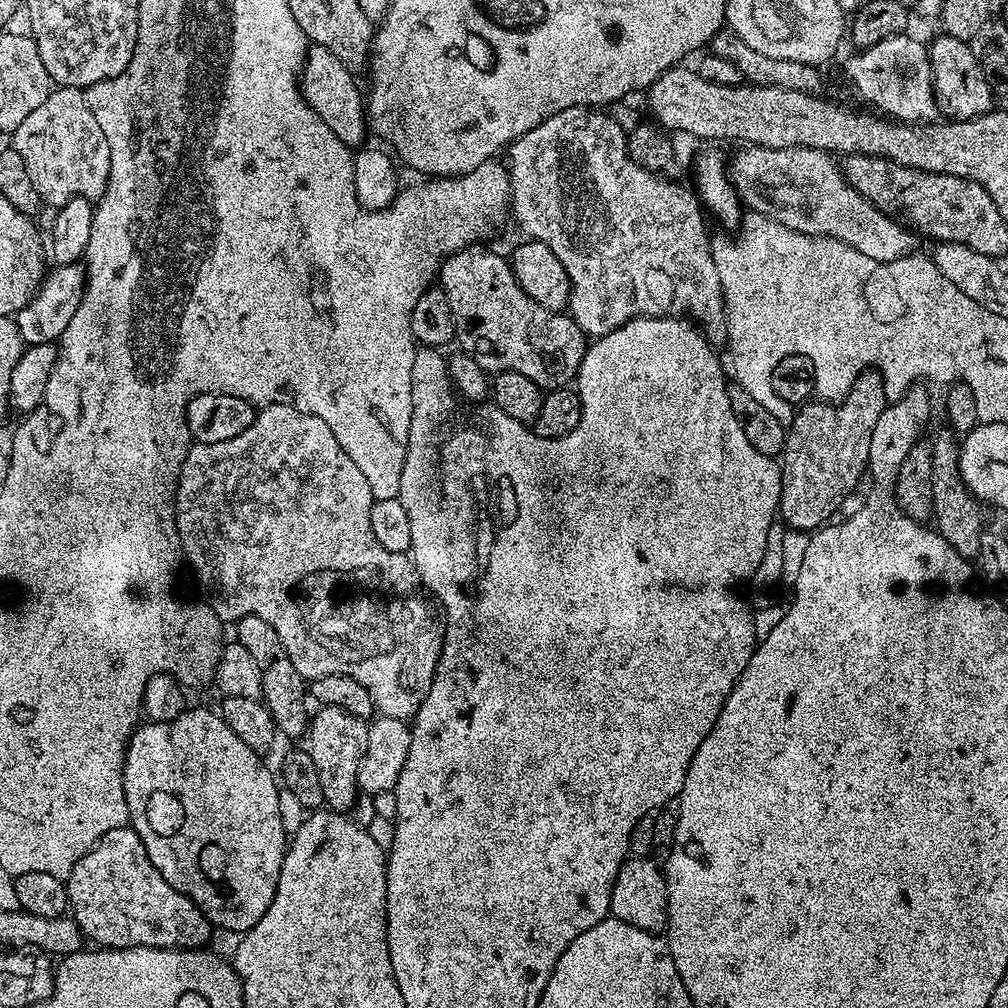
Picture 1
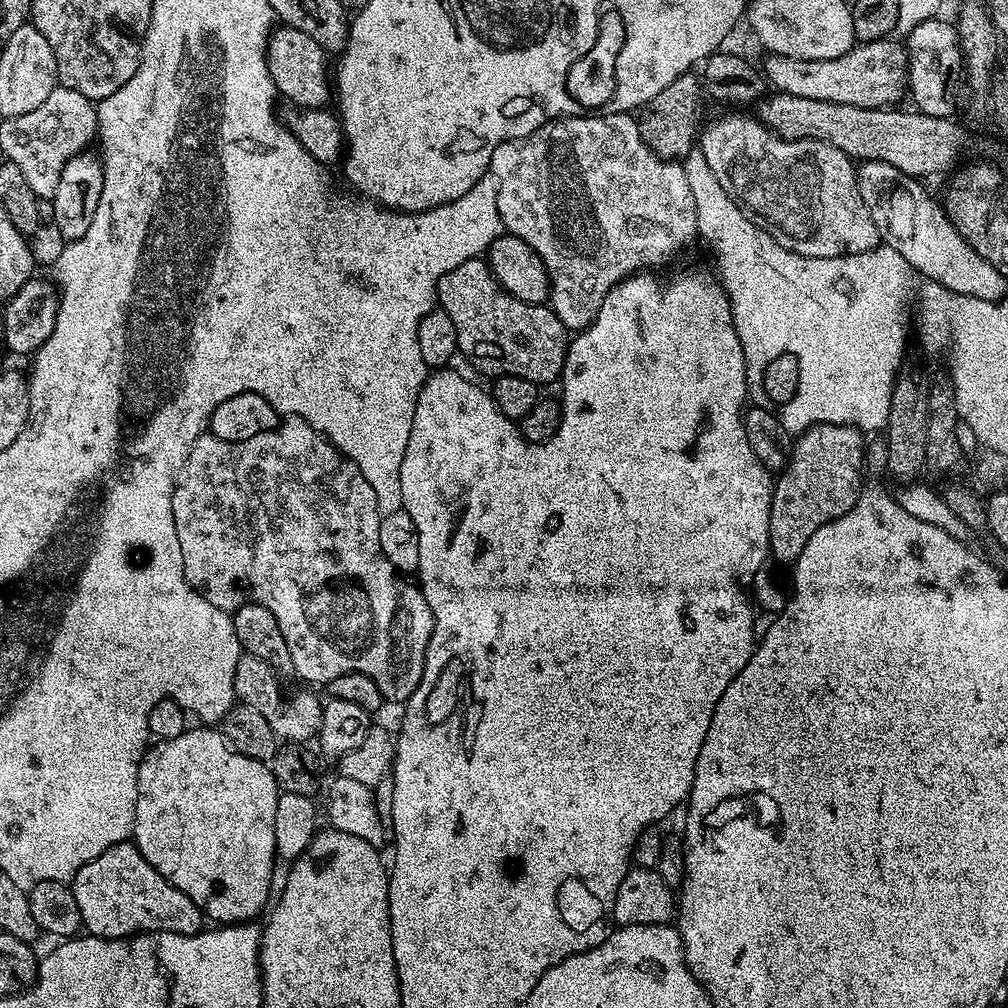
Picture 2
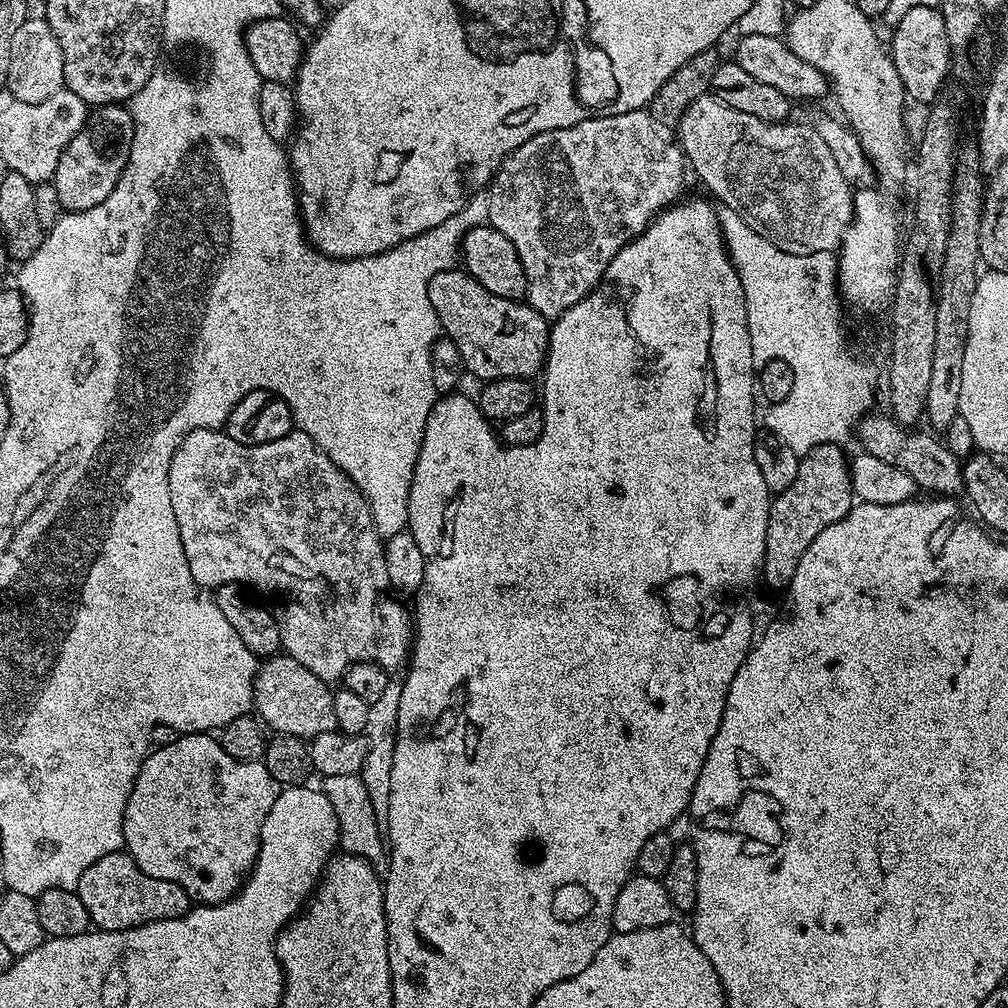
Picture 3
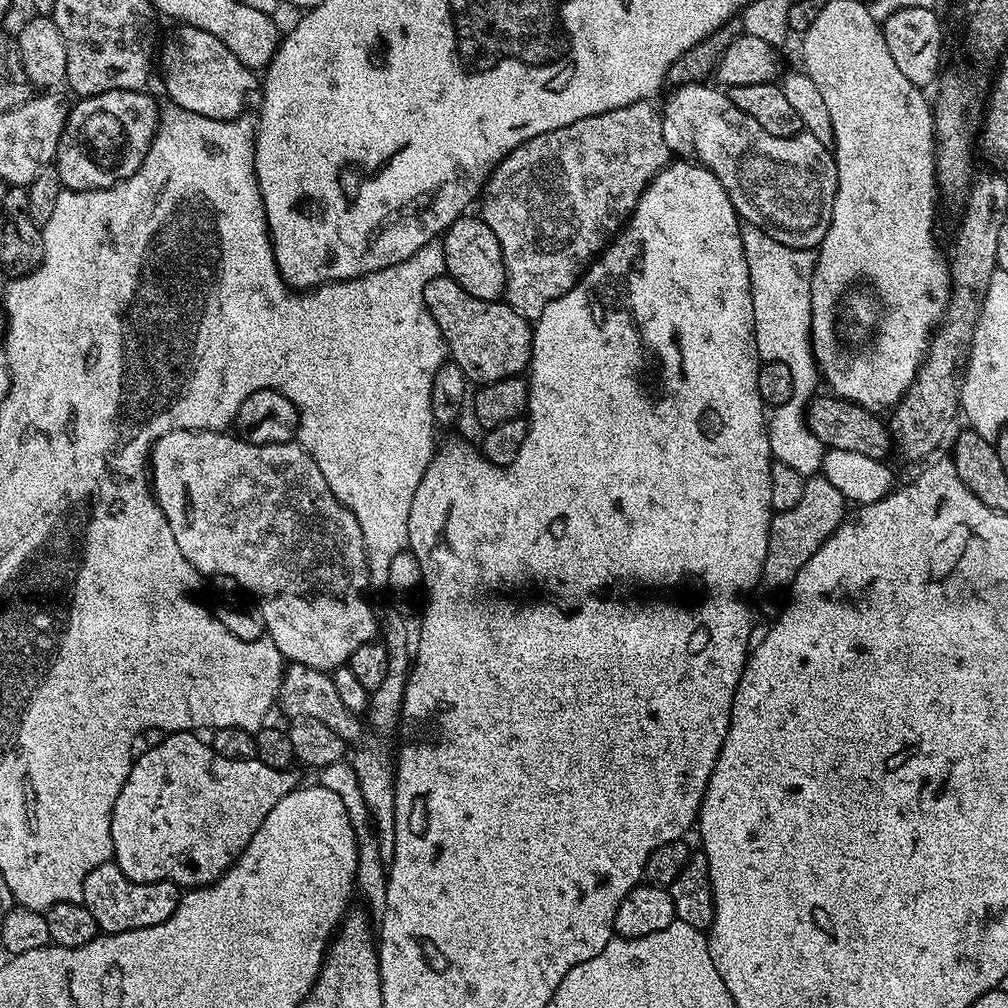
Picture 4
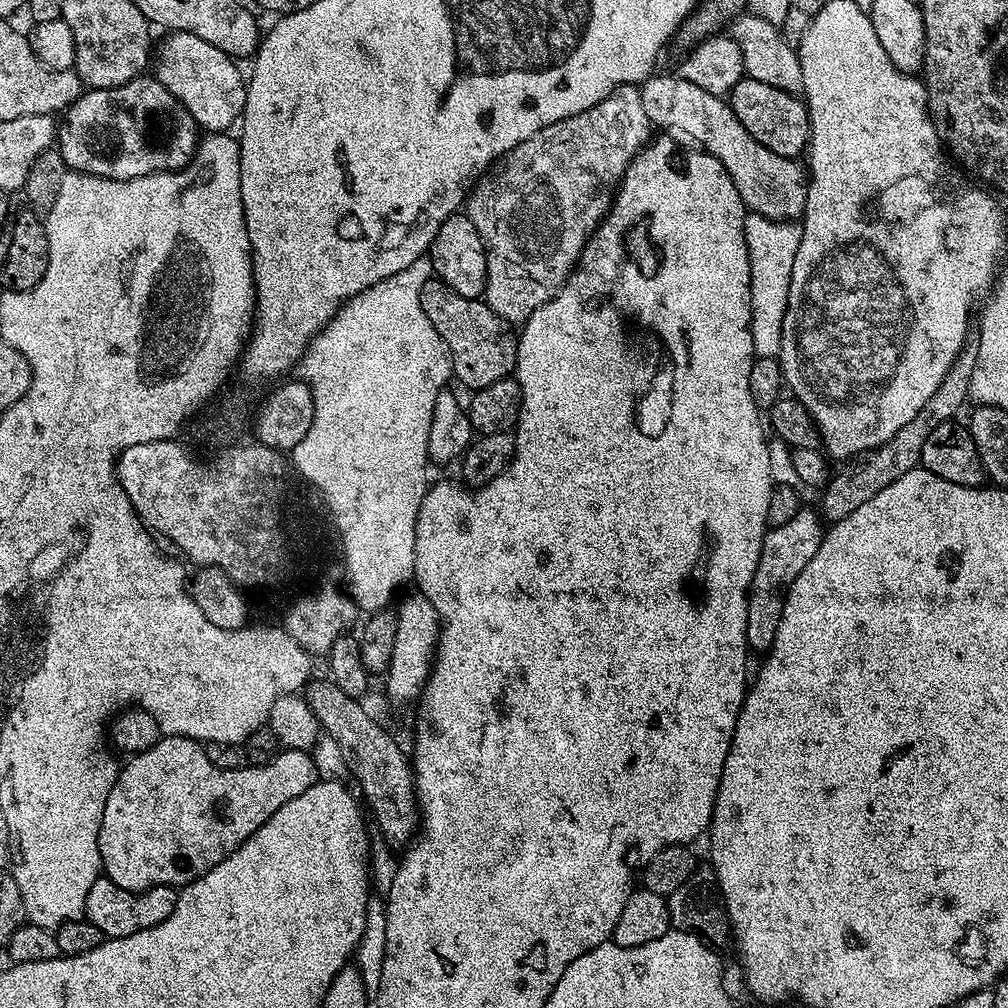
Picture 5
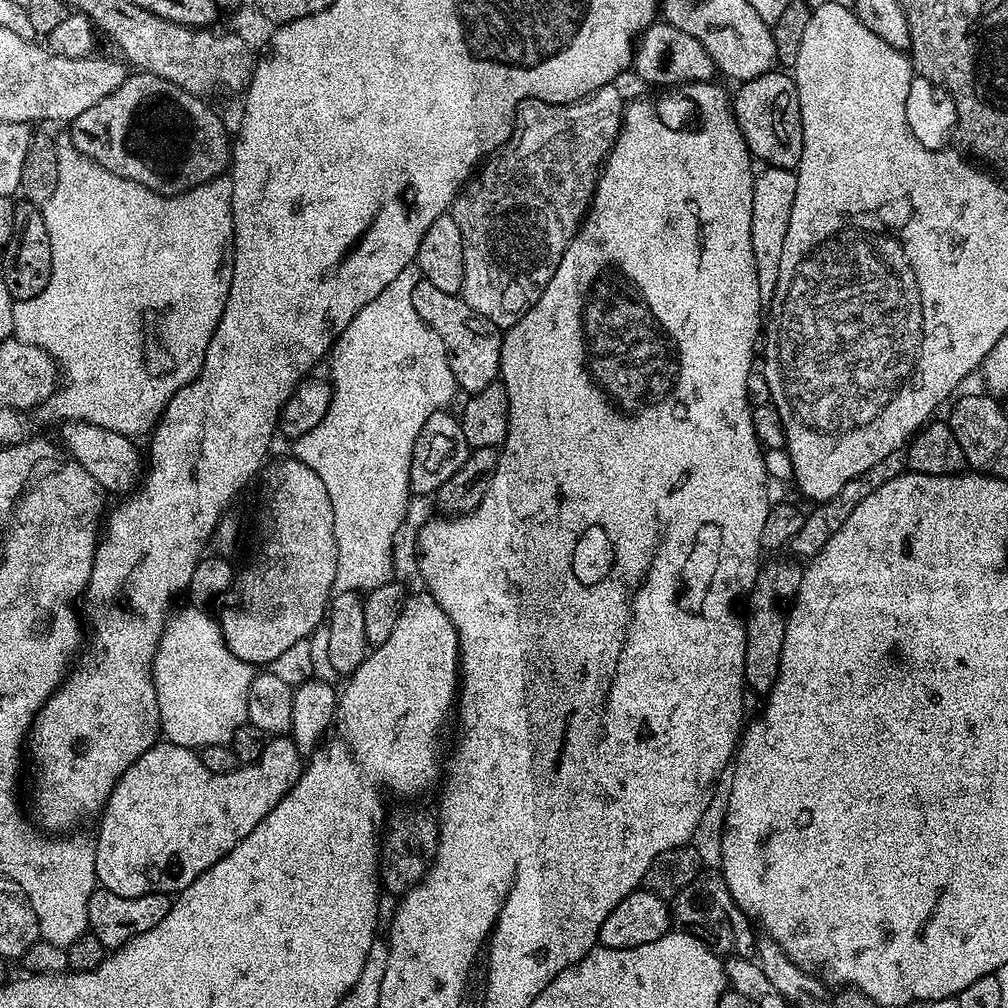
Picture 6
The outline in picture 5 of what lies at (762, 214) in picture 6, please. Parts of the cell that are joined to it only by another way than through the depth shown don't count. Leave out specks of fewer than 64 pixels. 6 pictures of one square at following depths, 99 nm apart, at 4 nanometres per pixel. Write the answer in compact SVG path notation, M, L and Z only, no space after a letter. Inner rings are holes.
M748 212L744 218L744 237L750 262L750 327L752 351L756 356L780 354L782 318L788 305L790 274L794 270L794 254L798 243L795 223L771 220L757 212Z

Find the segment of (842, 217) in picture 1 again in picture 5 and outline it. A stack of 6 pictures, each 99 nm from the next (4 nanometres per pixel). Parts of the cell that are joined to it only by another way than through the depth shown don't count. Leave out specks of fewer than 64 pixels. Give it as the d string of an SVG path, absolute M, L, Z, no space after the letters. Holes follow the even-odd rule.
M653 74L639 85L639 90L642 110L646 110L650 123L657 129L685 132L696 143L693 145L718 158L722 166L726 166L734 182L734 190L738 190L748 212L785 222L796 222L803 217L809 182L805 165L799 159L782 157L760 145L742 126L725 97L706 94L702 86L694 86L694 82L686 82L686 78L678 74Z

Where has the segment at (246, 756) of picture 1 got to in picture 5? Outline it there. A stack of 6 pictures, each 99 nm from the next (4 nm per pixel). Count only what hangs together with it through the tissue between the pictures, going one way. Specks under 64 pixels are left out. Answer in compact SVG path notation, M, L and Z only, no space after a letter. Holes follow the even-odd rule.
M161 735L156 745L150 746L145 752L135 753L129 760L132 761L125 768L123 765L119 769L114 786L110 790L110 798L106 798L106 810L100 827L99 846L100 866L103 875L112 880L114 886L122 886L122 890L130 890L131 892L145 892L158 886L183 886L190 883L191 880L197 880L202 874L214 870L214 866L218 866L218 862L222 862L226 858L230 858L230 854L234 854L234 850L238 850L242 846L242 842L246 842L246 838L250 838L250 834L254 834L254 830L258 830L258 826L262 826L278 809L286 806L286 802L290 802L290 798L298 798L298 794L306 794L306 790L310 790L310 786L314 786L318 779L315 762L308 752L299 752L290 748L277 752L271 761L263 766L245 766L238 770L222 770L218 766L214 766L214 762L210 762L210 758L206 758L201 741L191 740L189 736Z

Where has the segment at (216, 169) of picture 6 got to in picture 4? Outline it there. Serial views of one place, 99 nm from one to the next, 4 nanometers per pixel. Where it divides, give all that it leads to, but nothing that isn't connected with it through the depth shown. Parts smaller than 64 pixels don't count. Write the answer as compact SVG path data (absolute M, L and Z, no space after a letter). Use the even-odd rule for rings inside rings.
M112 89L108 93L77 99L77 104L71 105L54 161L60 183L67 191L110 188L142 166L161 113L146 93L144 90Z

